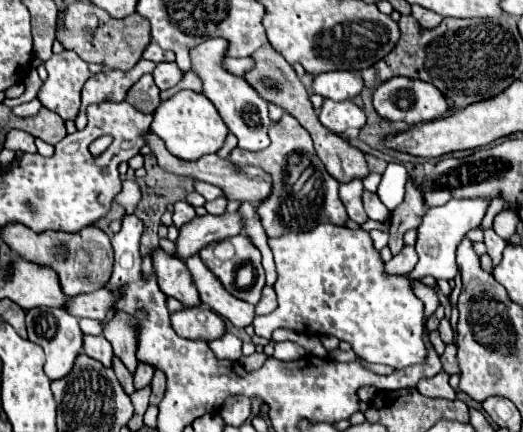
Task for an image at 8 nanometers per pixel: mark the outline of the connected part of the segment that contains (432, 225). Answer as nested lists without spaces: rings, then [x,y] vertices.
[[[452,199],[442,207],[430,207],[418,227],[416,239],[416,253],[420,257],[418,265],[408,275],[410,278],[420,279],[422,275],[432,275],[434,279],[452,281],[458,273],[456,267],[456,247],[464,239],[470,229],[476,229],[488,209],[490,199]]]

